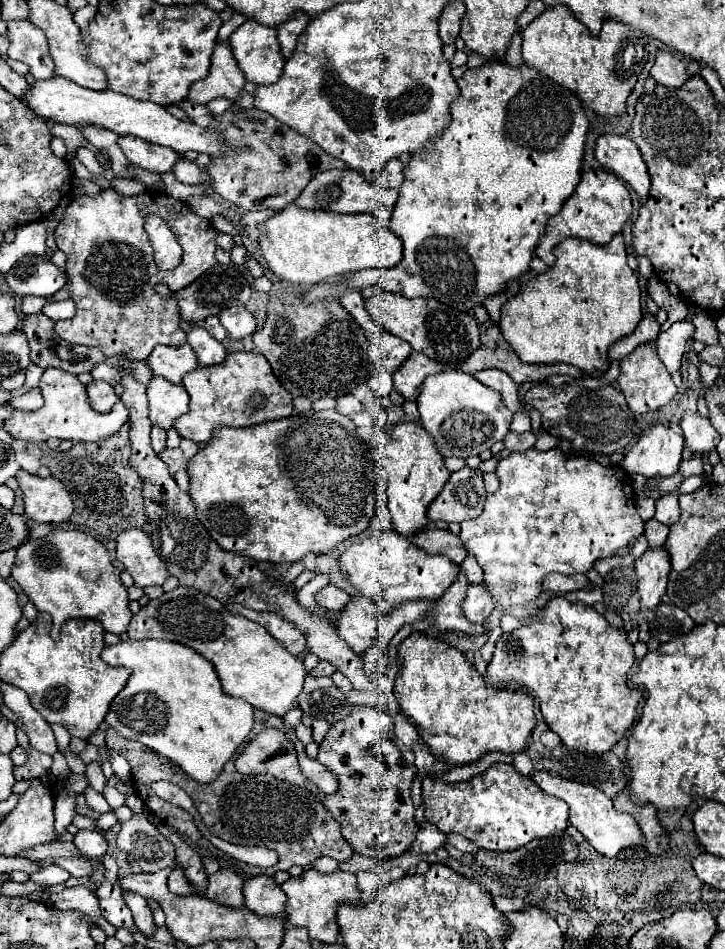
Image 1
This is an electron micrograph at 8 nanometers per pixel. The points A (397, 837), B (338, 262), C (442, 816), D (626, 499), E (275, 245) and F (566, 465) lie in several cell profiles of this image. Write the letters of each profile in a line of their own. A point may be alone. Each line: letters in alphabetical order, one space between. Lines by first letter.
A
B E
C
D F

